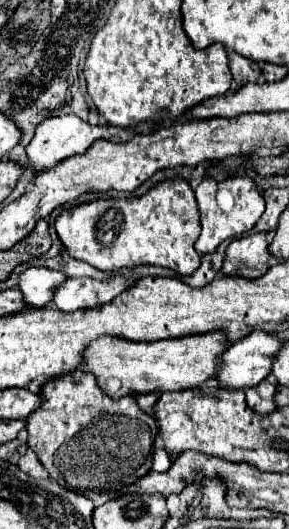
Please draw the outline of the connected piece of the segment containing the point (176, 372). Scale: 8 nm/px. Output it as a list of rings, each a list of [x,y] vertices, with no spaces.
[[[204,333],[196,337],[178,337],[168,341],[154,341],[152,345],[134,341],[112,341],[110,337],[100,337],[94,341],[84,357],[86,369],[96,375],[96,381],[104,393],[112,399],[132,395],[132,393],[164,393],[194,389],[208,379],[216,377],[220,357],[228,349],[228,337],[224,333]]]

